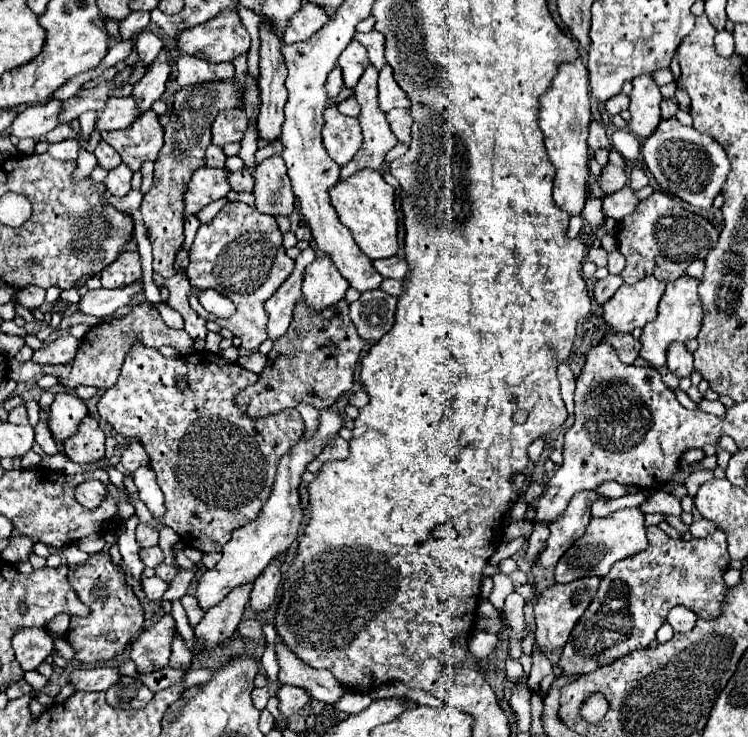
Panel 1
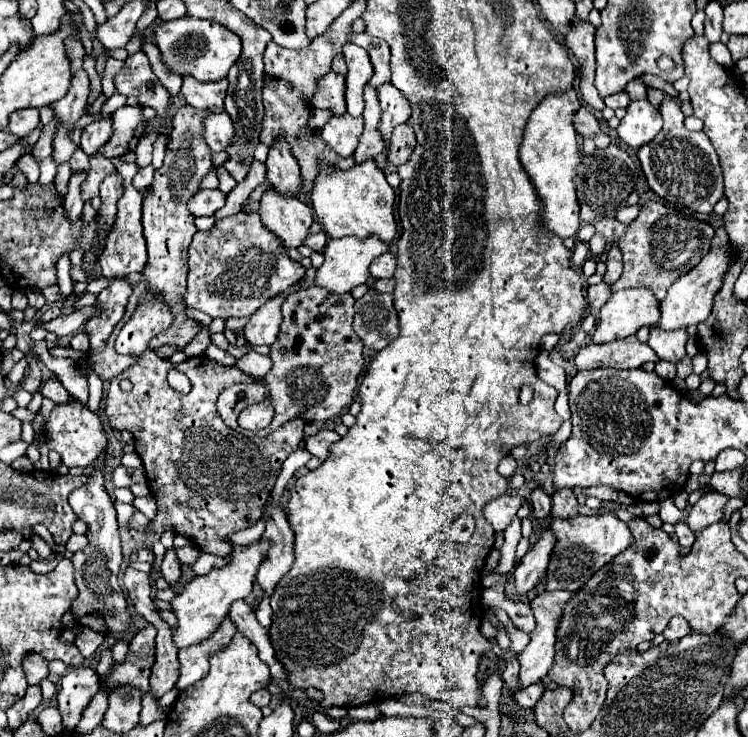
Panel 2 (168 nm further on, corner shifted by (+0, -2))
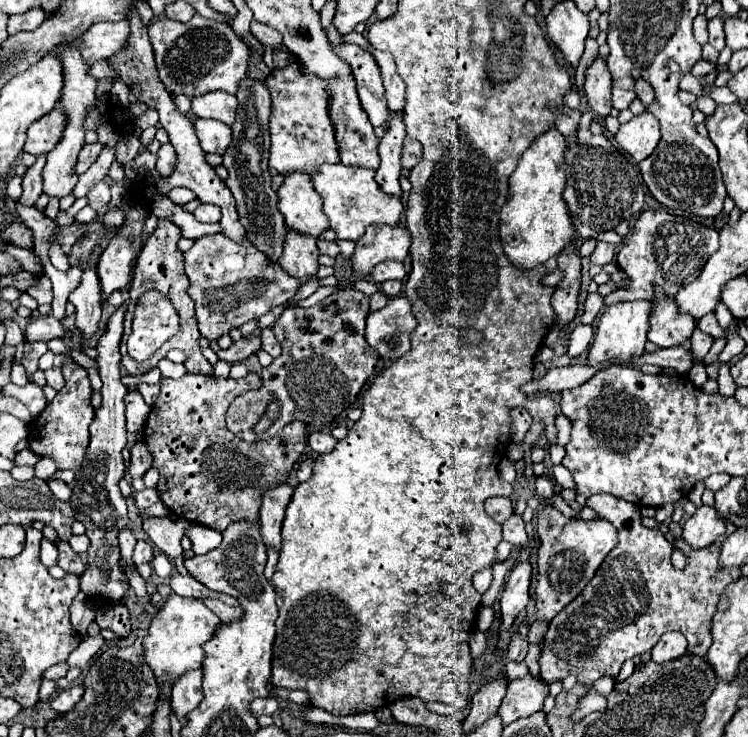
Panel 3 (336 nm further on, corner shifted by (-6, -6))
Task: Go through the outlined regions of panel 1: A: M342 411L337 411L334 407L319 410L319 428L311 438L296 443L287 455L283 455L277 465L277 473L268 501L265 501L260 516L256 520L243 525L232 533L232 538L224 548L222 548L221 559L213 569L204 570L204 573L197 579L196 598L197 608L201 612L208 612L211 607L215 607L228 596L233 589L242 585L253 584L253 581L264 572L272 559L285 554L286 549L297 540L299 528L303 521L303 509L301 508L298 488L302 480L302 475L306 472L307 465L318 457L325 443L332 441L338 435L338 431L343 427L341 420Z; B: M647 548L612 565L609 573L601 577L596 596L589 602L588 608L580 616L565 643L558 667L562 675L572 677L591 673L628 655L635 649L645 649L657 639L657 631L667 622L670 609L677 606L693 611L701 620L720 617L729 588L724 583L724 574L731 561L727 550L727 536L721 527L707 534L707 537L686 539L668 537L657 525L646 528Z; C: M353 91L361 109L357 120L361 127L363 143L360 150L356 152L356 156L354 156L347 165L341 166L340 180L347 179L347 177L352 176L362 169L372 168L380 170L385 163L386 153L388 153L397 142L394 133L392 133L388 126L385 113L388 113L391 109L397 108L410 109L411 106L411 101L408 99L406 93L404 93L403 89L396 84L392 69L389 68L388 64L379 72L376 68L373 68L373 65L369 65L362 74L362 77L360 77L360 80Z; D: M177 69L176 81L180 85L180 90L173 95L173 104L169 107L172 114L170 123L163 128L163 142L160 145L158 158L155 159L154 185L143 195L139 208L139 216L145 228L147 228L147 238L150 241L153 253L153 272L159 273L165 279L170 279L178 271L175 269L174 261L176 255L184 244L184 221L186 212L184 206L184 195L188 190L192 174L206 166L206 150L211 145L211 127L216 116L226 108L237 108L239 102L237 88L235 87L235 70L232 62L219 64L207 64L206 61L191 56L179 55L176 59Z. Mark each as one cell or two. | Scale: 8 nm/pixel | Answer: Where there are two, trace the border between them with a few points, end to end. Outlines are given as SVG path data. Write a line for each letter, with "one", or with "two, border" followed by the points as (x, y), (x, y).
A: one
B: one
C: two, border (379, 72), (376, 80), (378, 92), (376, 100), (377, 107), (384, 114)
D: two, border (233, 78), (207, 81), (180, 88)

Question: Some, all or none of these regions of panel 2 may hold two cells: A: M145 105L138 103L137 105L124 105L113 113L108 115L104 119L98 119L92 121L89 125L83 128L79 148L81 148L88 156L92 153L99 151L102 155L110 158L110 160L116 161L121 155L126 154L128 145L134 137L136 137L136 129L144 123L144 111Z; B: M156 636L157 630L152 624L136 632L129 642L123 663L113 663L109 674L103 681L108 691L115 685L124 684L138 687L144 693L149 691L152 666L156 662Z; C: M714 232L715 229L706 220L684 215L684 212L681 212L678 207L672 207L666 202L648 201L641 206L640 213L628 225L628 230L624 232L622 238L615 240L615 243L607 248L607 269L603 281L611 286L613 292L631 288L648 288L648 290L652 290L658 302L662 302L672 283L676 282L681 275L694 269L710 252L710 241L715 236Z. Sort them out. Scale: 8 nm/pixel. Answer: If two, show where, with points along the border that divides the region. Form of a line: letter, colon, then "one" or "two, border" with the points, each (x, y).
A: two, border (112, 115), (111, 136), (99, 150)
B: one
C: two, border (619, 239), (622, 271), (611, 286)

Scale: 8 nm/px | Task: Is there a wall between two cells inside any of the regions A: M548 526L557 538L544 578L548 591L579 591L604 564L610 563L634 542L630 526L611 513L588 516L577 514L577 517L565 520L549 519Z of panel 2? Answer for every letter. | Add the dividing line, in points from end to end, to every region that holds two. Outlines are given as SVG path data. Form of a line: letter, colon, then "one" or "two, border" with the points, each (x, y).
A: one

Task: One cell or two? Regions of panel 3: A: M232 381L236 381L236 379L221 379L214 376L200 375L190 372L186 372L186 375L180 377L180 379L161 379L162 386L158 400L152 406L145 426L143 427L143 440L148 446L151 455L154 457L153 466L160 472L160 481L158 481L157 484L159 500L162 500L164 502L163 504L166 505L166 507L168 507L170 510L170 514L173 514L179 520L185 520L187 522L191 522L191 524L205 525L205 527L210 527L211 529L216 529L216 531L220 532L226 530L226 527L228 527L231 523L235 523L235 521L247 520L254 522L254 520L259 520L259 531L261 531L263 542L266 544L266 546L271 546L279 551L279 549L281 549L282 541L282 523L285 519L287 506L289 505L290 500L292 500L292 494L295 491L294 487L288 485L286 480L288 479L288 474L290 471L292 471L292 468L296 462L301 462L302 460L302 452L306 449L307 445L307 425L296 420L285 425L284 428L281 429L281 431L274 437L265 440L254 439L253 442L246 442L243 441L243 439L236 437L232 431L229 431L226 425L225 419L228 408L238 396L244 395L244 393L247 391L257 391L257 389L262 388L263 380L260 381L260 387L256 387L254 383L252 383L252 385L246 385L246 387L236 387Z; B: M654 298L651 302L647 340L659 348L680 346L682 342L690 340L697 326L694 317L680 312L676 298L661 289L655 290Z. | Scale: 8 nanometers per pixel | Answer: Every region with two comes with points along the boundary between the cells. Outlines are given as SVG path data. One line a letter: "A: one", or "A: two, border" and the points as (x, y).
A: two, border (285, 482), (270, 486), (261, 495), (258, 510), (259, 519)
B: one

